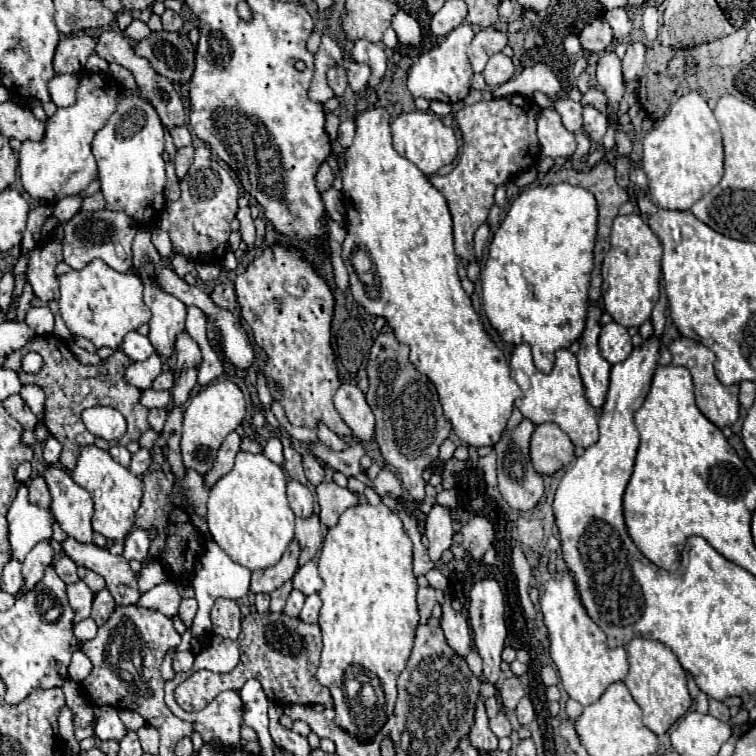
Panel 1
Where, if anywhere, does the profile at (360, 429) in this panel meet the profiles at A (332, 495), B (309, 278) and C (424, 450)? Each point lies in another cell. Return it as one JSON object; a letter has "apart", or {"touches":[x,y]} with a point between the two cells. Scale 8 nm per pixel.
{"A":"apart","B":{"touches":[340,414]},"C":{"touches":[373,414]}}

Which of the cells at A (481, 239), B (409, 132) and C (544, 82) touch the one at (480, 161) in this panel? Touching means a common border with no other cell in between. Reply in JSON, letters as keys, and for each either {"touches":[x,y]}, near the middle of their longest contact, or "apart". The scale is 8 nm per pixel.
{"A":{"touches":[473,238]},"B":{"touches":[458,146]},"C":{"touches":[512,95]}}

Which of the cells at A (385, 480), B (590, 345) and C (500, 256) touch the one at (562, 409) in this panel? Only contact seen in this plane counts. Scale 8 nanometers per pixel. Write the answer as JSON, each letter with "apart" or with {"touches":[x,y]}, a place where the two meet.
{"A":"apart","B":{"touches":[584,388]},"C":{"touches":[533,359]}}

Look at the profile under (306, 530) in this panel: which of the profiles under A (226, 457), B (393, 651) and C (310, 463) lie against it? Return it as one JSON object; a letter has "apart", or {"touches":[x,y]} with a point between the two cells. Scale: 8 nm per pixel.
{"A":"apart","B":{"touches":[321,546]},"C":"apart"}

